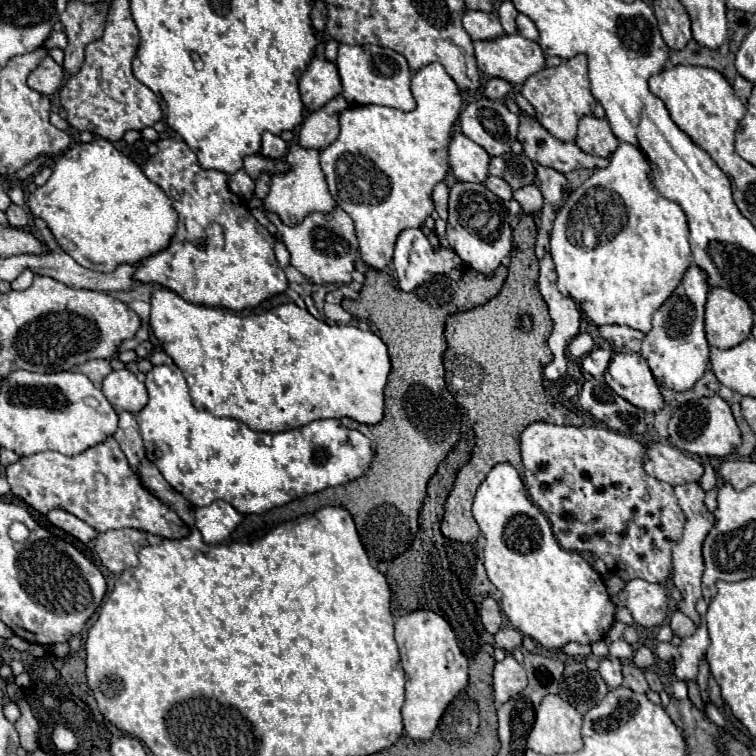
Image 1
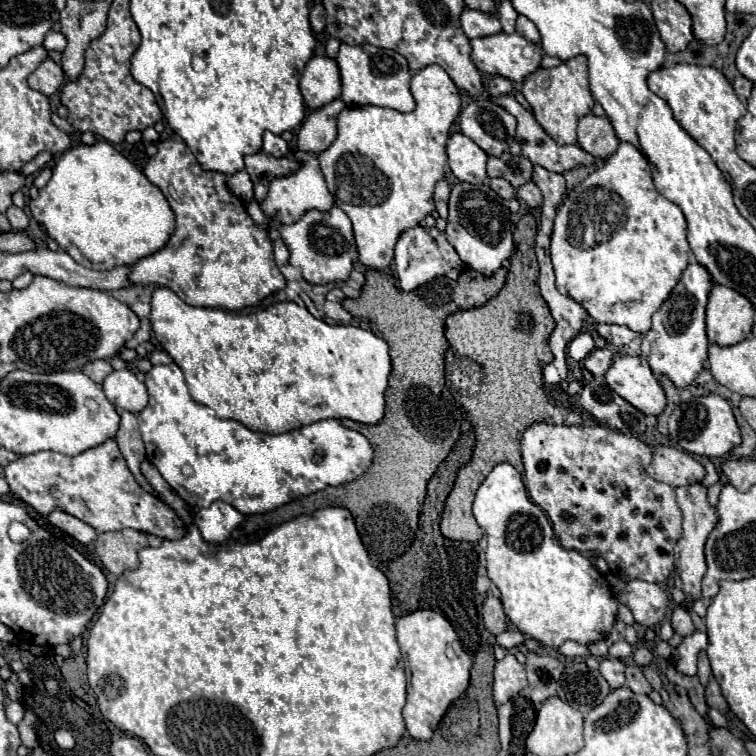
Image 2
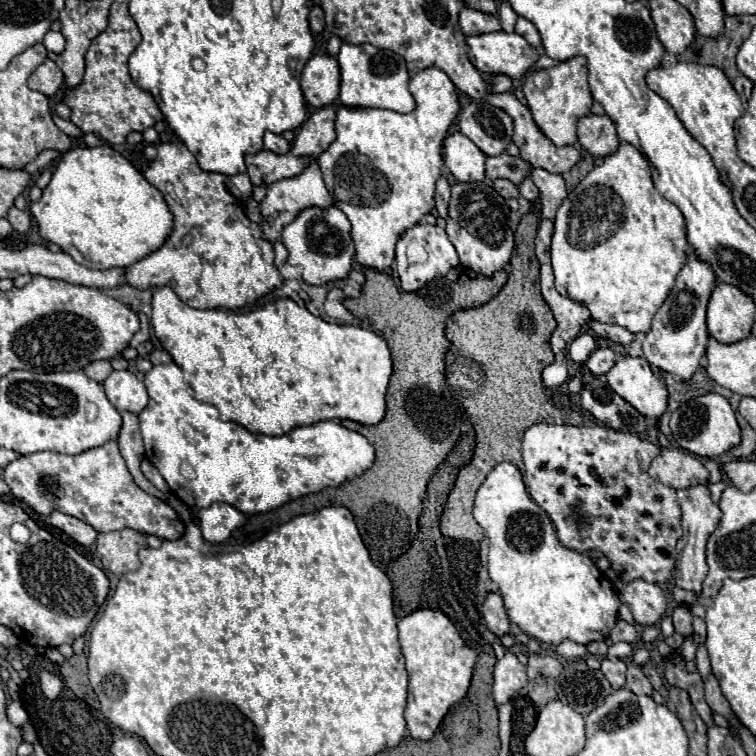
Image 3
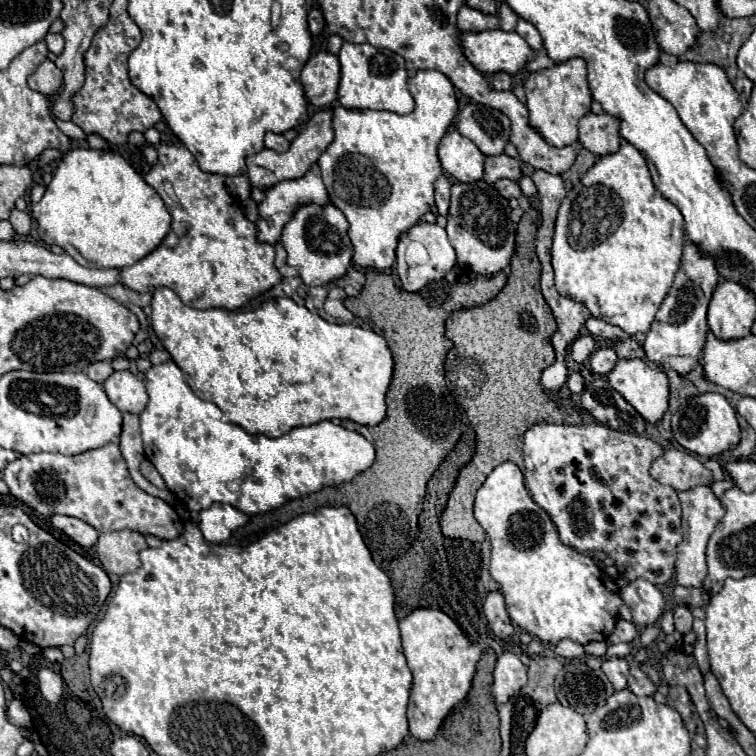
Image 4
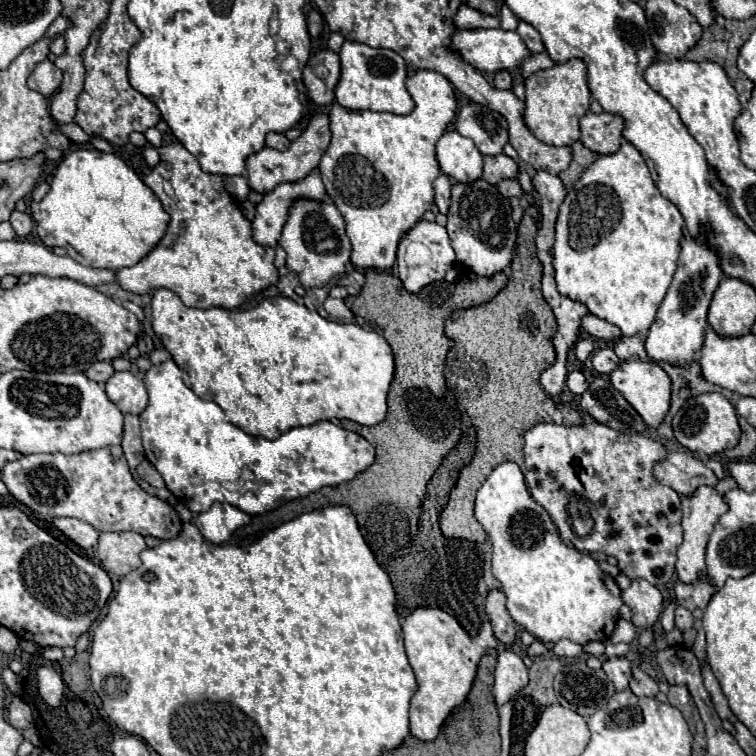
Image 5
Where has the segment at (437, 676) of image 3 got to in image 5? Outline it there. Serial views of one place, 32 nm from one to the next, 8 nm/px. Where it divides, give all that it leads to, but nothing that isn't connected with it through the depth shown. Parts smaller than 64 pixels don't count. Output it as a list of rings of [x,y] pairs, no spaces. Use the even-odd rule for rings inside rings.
[[[416,608],[402,622],[402,634],[406,656],[418,684],[410,700],[410,734],[418,740],[434,740],[446,716],[466,700],[478,660],[486,648],[495,648],[498,641],[492,634],[490,622],[484,622],[478,636],[472,638],[454,616],[440,608]]]

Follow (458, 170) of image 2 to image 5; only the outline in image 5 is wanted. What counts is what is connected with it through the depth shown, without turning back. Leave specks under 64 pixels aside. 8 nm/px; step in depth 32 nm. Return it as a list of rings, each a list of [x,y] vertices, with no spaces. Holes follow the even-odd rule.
[[[456,130],[446,132],[436,144],[440,170],[456,182],[474,182],[482,178],[482,154],[470,138],[460,136]]]

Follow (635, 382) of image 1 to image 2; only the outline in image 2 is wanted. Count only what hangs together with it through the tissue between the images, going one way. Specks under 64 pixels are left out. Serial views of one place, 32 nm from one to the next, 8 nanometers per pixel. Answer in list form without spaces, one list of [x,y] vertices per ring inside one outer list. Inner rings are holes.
[[[618,354],[606,372],[606,384],[644,414],[658,416],[666,406],[664,390],[642,356]]]

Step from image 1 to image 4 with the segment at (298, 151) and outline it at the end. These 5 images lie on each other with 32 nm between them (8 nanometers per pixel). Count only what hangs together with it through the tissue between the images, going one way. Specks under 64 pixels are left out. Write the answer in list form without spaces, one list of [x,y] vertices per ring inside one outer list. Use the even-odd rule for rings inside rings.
[[[314,164],[302,178],[296,180],[282,180],[278,184],[274,184],[272,188],[266,190],[266,198],[260,202],[258,212],[260,212],[260,220],[258,220],[258,238],[262,242],[268,244],[276,244],[280,240],[280,232],[284,228],[284,224],[292,218],[292,212],[296,212],[296,208],[300,208],[300,204],[328,204],[330,196],[324,188],[322,176],[320,176],[320,168]]]

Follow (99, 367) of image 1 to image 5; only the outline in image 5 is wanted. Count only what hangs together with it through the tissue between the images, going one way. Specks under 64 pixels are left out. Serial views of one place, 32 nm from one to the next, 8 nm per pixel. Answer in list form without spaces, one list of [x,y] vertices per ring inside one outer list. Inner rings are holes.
[[[96,362],[92,364],[92,368],[86,370],[86,376],[98,384],[104,384],[112,374],[114,374],[114,368],[110,362]]]

